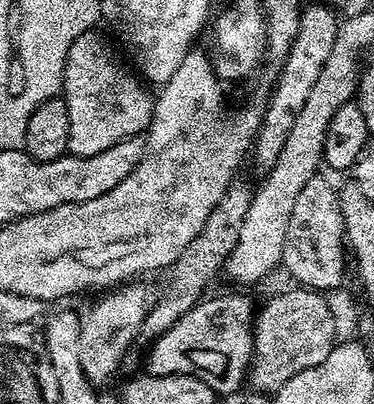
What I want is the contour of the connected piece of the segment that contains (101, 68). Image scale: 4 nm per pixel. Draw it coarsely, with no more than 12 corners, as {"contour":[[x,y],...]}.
{"contour":[[96,28],[71,43],[69,153],[144,134],[154,94]]}

